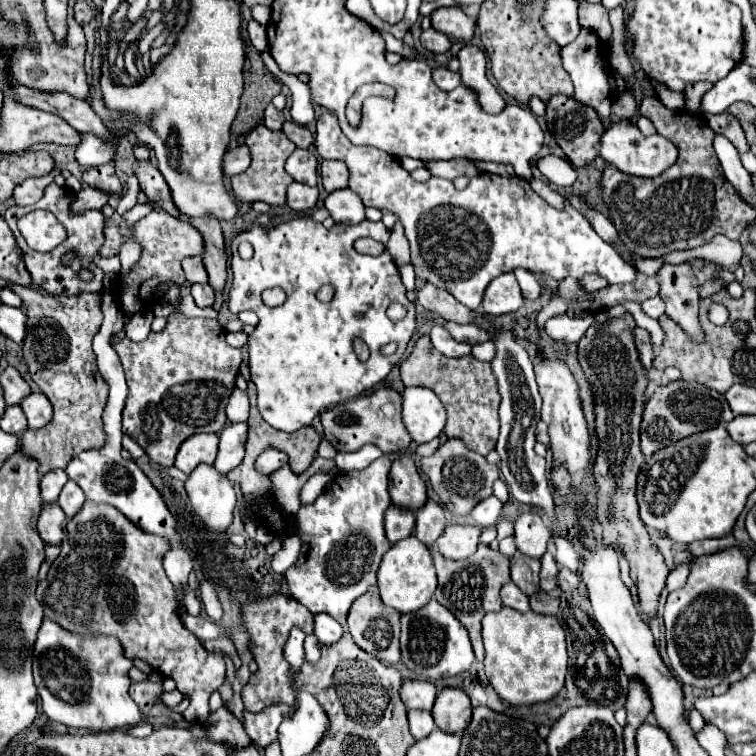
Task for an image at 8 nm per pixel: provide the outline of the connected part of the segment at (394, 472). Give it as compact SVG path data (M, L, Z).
M400 457L392 463L390 469L390 499L396 507L418 511L424 507L428 495L426 495L426 483L418 475L416 465L410 457Z

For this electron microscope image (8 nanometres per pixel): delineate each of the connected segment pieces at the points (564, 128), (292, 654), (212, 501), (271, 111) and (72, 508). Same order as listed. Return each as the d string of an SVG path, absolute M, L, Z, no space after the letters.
M554 95L548 101L546 121L548 121L548 129L554 135L556 143L562 147L562 151L566 153L566 157L570 159L570 163L574 167L584 167L586 163L590 163L598 155L596 143L600 141L606 127L592 107L582 105L580 101L572 99L572 97L566 97L566 95Z
M294 627L290 637L288 637L288 643L284 647L284 657L292 665L294 671L300 669L300 663L304 663L304 647L302 647L304 637L306 635L300 631L300 627Z
M200 463L186 481L186 493L204 525L216 533L226 531L236 507L236 491L226 475L218 473L214 465Z
M272 103L266 107L266 115L264 115L264 125L270 131L280 131L284 123L284 113L280 109L276 109Z
M68 481L68 483L64 485L60 497L58 497L58 505L62 507L62 511L66 513L68 519L74 517L74 515L82 509L84 501L86 501L86 499L84 499L84 491L82 491L74 481Z

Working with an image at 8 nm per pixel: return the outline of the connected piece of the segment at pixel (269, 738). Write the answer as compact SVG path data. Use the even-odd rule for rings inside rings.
M270 705L266 709L262 709L260 713L250 713L250 711L244 711L244 729L250 737L250 741L264 749L268 747L272 741L278 739L278 727L280 727L280 721L284 719L284 715L288 713L294 713L294 709L288 709L286 705L282 705L282 709L276 709L280 705ZM246 721L248 721L248 727L246 727Z

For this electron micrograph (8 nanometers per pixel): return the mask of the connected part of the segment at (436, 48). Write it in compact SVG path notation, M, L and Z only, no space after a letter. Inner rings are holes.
M428 29L428 31L422 31L422 35L420 35L420 41L422 41L422 45L428 49L428 51L432 51L432 53L446 53L448 49L450 49L450 39L444 35L444 33L438 33L436 29Z

